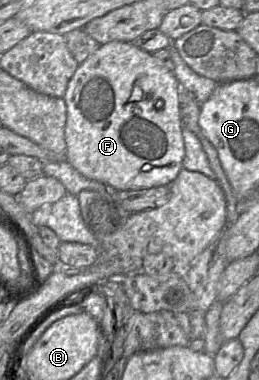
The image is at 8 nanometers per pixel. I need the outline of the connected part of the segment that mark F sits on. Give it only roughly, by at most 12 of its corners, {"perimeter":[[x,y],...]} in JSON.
{"perimeter":[[132,42],[67,84],[65,160],[113,191],[170,184],[181,85]]}

